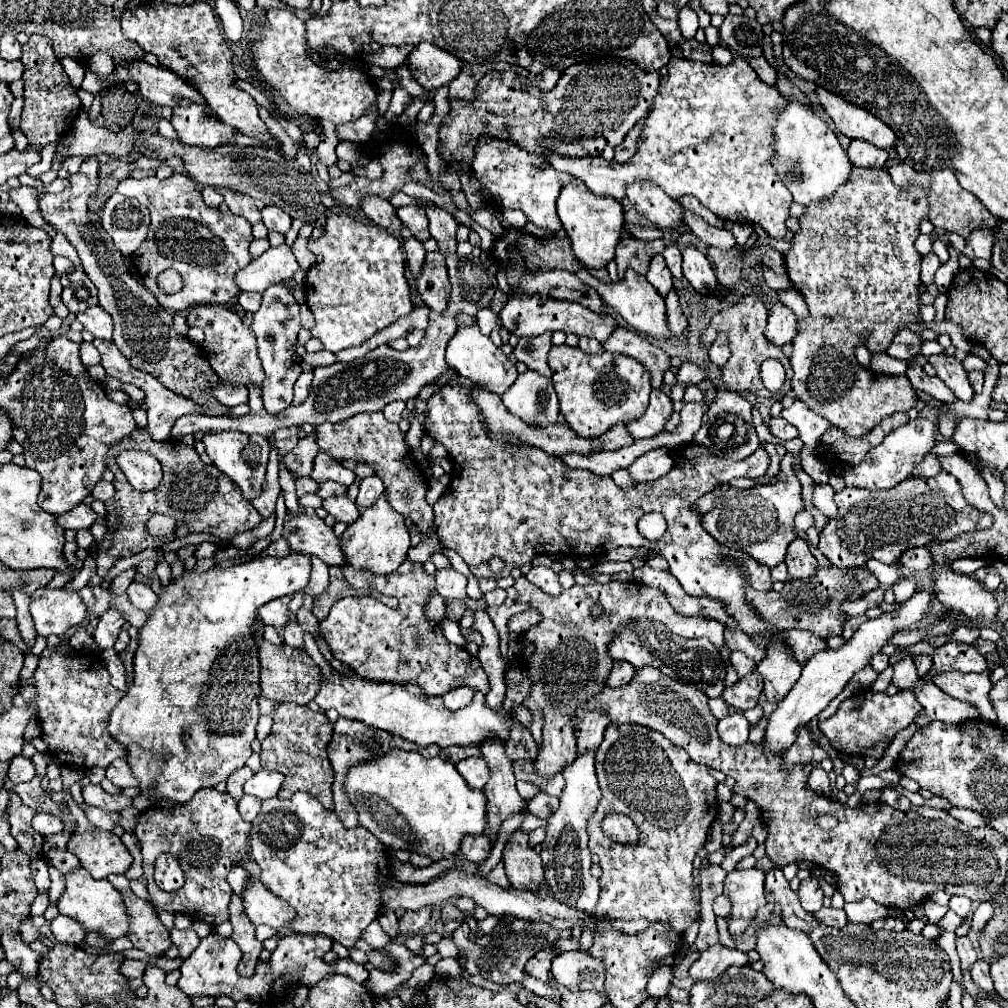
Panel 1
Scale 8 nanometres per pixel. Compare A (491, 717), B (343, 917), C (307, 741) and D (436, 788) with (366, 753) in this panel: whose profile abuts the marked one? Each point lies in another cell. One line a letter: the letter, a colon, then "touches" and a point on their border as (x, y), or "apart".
A: touches (370, 725)
B: touches (342, 822)
C: touches (331, 767)
D: touches (346, 776)

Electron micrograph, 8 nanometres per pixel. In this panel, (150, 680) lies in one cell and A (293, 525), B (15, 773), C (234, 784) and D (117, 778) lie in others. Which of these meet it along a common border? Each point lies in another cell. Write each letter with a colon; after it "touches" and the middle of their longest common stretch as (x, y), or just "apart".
A: touches (301, 552)
B: apart
C: touches (233, 772)
D: touches (132, 772)

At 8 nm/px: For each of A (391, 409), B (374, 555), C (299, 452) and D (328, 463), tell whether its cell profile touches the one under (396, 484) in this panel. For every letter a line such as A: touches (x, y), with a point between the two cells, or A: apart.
A: touches (387, 419)
B: touches (392, 506)
C: touches (316, 442)
D: touches (329, 454)

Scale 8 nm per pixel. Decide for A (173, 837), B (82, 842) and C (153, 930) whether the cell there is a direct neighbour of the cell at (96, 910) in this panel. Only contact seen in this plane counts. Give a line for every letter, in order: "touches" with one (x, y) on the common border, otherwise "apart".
A: apart
B: touches (91, 874)
C: touches (126, 911)

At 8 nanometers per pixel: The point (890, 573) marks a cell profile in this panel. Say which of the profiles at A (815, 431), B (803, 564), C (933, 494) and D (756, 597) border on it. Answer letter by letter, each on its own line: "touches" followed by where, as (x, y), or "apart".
A: apart
B: apart
C: touches (881, 561)
D: touches (874, 575)

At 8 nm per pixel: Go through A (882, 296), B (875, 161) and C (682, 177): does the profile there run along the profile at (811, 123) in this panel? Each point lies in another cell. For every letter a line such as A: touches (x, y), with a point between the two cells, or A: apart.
A: touches (835, 191)
B: touches (849, 158)
C: touches (775, 153)

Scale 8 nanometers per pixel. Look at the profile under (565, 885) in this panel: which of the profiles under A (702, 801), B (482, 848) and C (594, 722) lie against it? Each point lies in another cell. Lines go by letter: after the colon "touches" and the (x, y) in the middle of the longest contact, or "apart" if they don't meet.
A: touches (597, 803)
B: apart
C: touches (587, 751)

